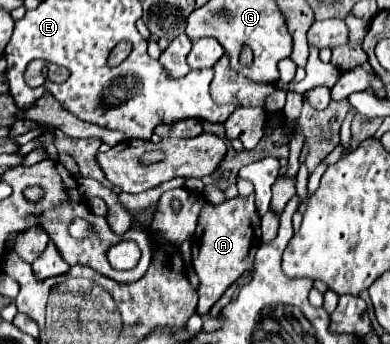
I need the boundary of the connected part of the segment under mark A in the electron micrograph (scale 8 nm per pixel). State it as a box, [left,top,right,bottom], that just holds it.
[191,196,259,314]

